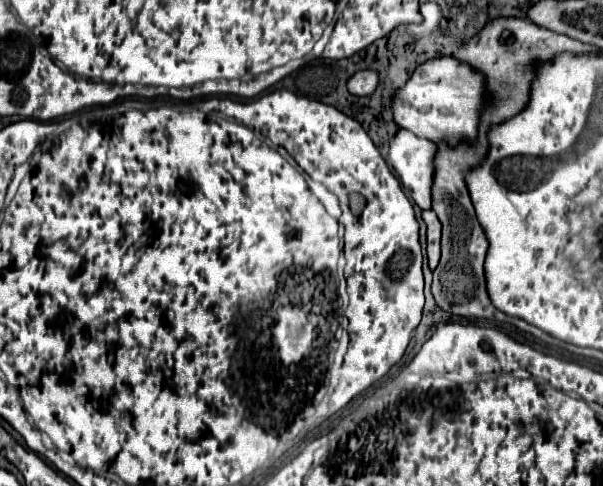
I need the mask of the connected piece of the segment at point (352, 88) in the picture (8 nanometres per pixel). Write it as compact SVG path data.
M361 70L353 74L347 82L347 88L355 96L369 96L377 90L379 86L379 74L375 70Z

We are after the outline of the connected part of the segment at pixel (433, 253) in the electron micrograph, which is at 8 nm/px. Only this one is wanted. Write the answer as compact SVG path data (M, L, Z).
M425 210L423 220L427 224L427 260L429 268L435 270L441 258L441 222L433 214L433 210Z

